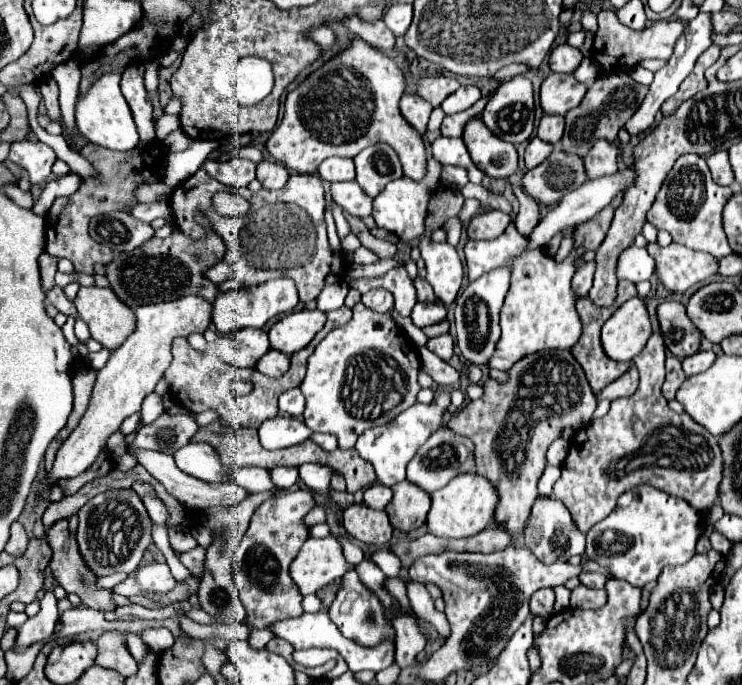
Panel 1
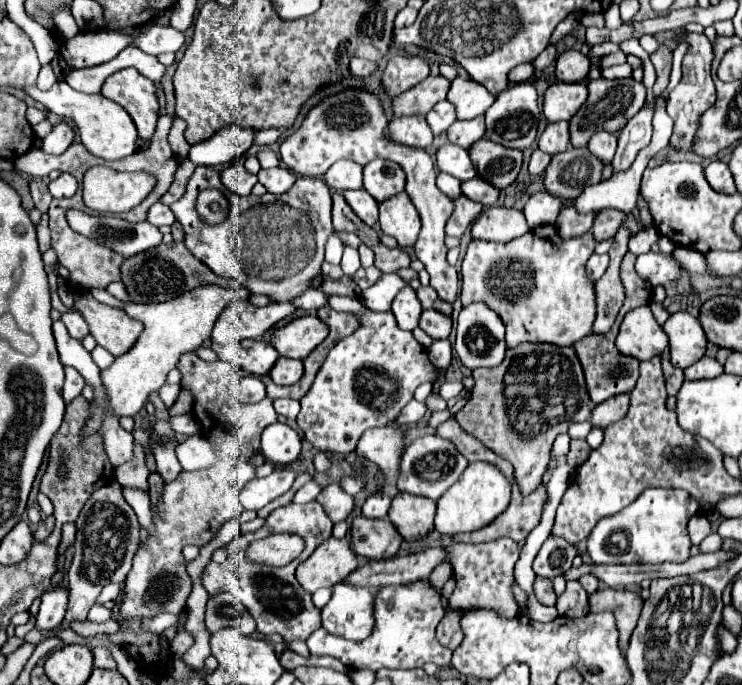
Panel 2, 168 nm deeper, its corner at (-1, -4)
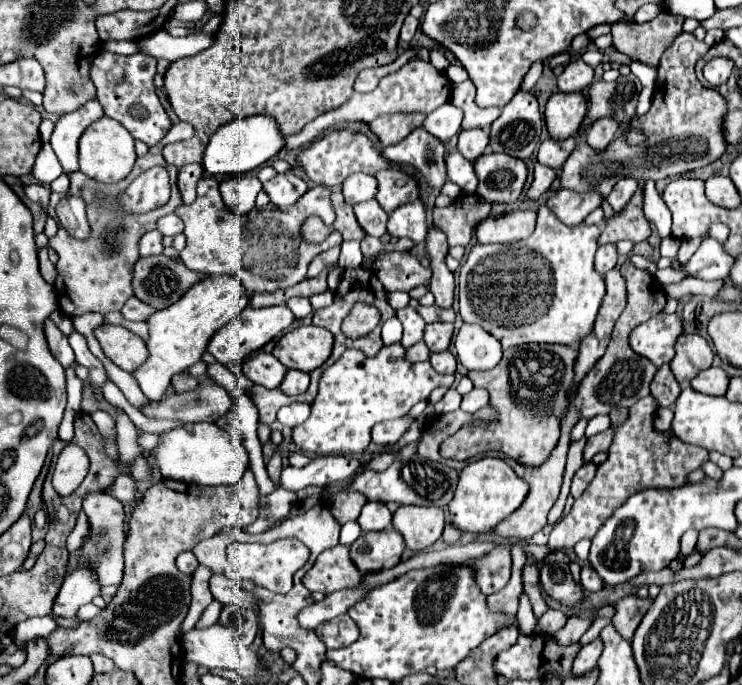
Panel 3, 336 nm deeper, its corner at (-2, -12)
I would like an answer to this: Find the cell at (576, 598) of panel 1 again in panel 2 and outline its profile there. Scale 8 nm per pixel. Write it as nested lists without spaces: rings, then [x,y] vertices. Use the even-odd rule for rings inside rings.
[[[598,590],[590,594],[590,610],[592,612],[604,612],[610,610],[616,616],[618,630],[620,630],[620,648],[628,648],[628,640],[632,636],[632,628],[638,622],[640,610],[642,610],[642,596],[638,592],[630,590]]]

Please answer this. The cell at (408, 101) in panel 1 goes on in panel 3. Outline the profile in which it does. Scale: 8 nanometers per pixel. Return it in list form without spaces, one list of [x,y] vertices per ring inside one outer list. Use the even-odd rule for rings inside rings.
[[[415,128],[407,138],[399,144],[391,144],[383,148],[383,156],[395,160],[397,164],[413,166],[421,172],[431,188],[441,188],[447,180],[445,174],[445,146],[435,140],[427,130]]]

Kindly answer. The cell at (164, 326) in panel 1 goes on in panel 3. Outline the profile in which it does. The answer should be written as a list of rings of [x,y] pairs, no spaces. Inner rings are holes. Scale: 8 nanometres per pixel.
[[[215,276],[205,278],[199,284],[191,286],[181,300],[171,304],[165,310],[157,310],[147,318],[149,334],[147,350],[149,358],[133,372],[139,388],[145,396],[153,396],[153,400],[161,400],[171,384],[171,378],[195,362],[201,360],[201,354],[207,350],[211,336],[229,320],[233,320],[241,310],[249,304],[249,296],[243,284],[231,276]]]

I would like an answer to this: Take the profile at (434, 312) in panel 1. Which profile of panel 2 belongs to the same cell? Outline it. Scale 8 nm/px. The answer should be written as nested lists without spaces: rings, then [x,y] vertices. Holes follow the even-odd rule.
[[[424,310],[420,316],[420,328],[434,340],[442,340],[448,338],[450,330],[452,330],[452,320],[450,316],[444,316],[436,310]]]

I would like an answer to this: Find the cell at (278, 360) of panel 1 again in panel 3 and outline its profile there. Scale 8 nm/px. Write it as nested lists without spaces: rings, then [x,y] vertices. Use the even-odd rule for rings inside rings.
[[[289,370],[281,382],[281,390],[287,396],[295,396],[295,394],[303,394],[309,386],[309,374],[301,372],[301,370]]]

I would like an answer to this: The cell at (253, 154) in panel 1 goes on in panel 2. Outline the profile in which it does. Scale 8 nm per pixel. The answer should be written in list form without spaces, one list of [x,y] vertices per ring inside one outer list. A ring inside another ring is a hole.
[[[260,150],[258,152],[258,160],[260,160],[262,168],[272,168],[272,166],[278,166],[280,164],[278,154],[272,152],[272,150]]]

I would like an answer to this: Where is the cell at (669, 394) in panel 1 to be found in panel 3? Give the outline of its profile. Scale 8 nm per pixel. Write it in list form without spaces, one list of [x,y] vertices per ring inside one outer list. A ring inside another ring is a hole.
[[[663,364],[657,370],[657,374],[651,382],[651,394],[659,400],[659,406],[663,406],[663,408],[665,406],[671,408],[677,402],[677,398],[681,394],[681,386],[679,386],[677,378],[673,376],[673,372],[669,370],[669,364]]]

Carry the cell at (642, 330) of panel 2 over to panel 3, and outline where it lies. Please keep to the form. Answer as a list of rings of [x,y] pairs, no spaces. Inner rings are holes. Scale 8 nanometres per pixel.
[[[661,312],[633,328],[629,334],[629,346],[659,368],[661,364],[671,362],[675,354],[673,344],[681,332],[681,318],[677,314]]]

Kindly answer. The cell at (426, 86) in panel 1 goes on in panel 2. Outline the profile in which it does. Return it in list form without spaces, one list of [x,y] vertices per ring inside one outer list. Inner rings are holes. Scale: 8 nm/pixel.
[[[428,76],[420,84],[412,86],[410,90],[402,92],[398,98],[392,100],[392,112],[394,116],[414,116],[414,114],[426,114],[430,108],[444,100],[448,94],[450,82],[444,76]]]

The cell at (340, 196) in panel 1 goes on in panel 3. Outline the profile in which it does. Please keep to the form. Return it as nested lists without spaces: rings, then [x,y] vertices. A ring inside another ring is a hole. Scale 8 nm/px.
[[[367,200],[367,202],[359,202],[353,206],[355,208],[355,216],[361,224],[361,228],[369,234],[369,236],[383,236],[387,232],[385,224],[387,224],[387,212],[379,206],[377,200]]]

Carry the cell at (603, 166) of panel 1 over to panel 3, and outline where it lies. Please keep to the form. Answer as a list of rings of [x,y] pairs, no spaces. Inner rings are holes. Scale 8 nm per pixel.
[[[611,118],[597,120],[587,132],[587,144],[595,152],[605,152],[607,146],[613,142],[617,128],[619,128],[619,124],[615,124],[615,120],[611,120]]]

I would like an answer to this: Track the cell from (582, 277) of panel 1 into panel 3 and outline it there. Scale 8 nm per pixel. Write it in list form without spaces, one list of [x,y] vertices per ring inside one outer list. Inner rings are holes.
[[[609,244],[609,246],[599,246],[597,256],[595,256],[595,270],[603,276],[603,274],[607,274],[611,268],[617,266],[617,260],[619,260],[619,254],[617,254],[617,250],[615,250],[613,244]]]

